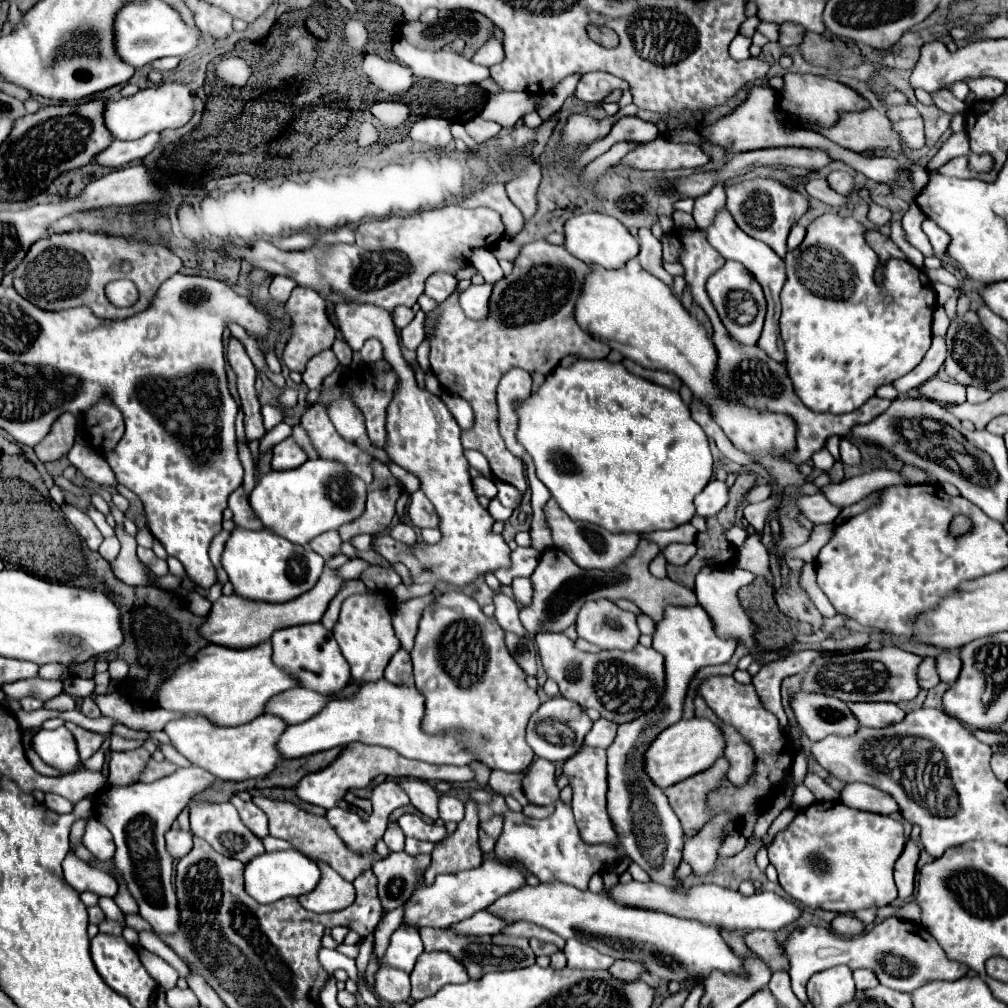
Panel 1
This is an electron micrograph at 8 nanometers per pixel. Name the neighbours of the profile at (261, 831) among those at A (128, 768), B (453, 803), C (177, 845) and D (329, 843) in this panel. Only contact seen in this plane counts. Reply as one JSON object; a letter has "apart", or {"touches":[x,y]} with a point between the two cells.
{"A":"apart","B":"apart","C":"apart","D":{"touches":[265,814]}}

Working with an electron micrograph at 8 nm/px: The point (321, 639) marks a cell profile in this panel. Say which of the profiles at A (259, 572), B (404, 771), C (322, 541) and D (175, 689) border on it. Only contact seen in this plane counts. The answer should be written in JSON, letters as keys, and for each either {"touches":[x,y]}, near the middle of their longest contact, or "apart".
{"A":"apart","B":"apart","C":"apart","D":{"touches":[282,667]}}

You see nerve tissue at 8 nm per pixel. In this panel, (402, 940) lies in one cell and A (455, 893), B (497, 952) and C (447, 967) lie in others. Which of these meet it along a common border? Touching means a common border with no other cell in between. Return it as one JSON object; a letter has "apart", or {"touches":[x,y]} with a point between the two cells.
{"A":{"touches":[411,924]},"B":{"touches":[421,940]},"C":{"touches":[415,961]}}

